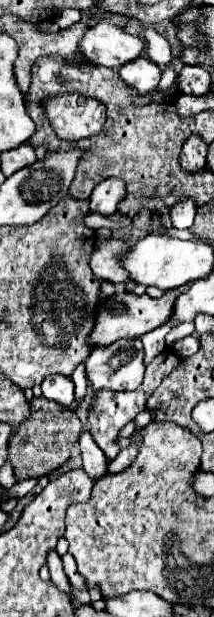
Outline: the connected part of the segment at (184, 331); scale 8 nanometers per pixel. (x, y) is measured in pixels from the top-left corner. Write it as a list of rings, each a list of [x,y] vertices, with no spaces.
[[[184,322],[180,323],[165,338],[166,345],[168,347],[172,346],[172,344],[188,335],[193,334],[195,331],[195,325],[193,322]]]

